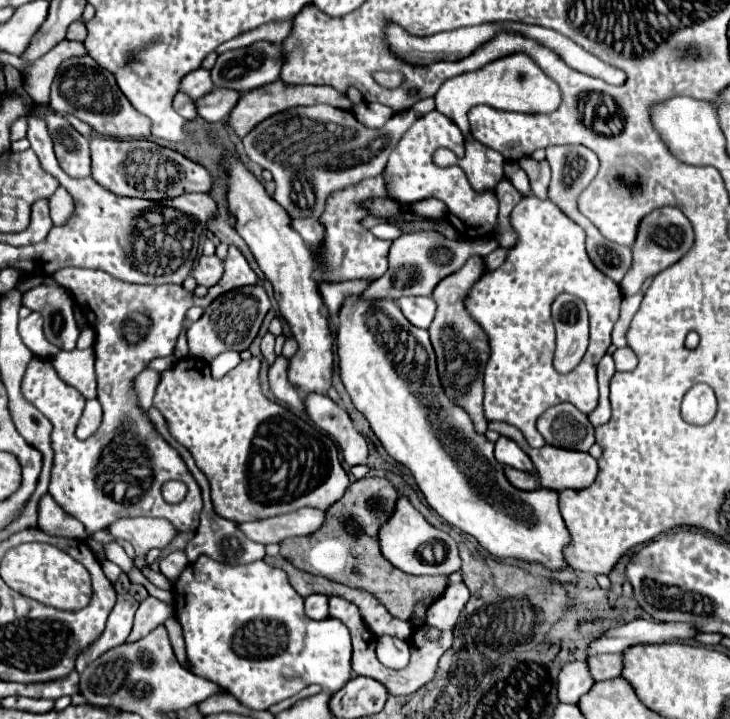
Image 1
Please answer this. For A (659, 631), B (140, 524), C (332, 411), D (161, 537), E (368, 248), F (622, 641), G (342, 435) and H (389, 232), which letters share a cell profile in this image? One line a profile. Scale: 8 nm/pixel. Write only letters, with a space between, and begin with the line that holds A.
A F
B D
C G
E
H

